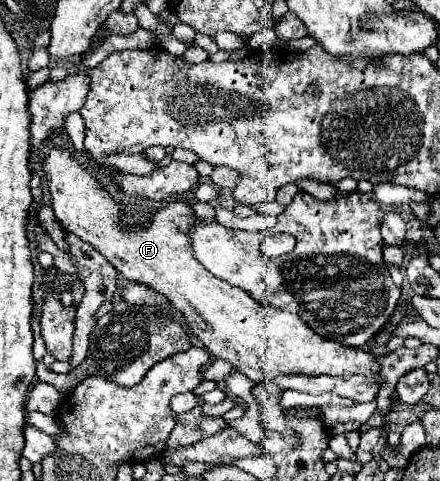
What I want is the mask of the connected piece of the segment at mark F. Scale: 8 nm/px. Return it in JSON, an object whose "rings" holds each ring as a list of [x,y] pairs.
{"rings":[[[55,148],[47,160],[45,160],[45,172],[47,172],[47,186],[51,194],[51,206],[63,228],[81,240],[93,244],[127,280],[145,284],[159,294],[163,294],[179,312],[183,312],[185,320],[189,322],[191,332],[203,342],[203,346],[221,360],[231,362],[241,374],[245,374],[253,382],[265,382],[275,376],[341,376],[349,378],[353,374],[365,376],[373,380],[375,384],[383,384],[383,378],[379,376],[379,364],[371,352],[365,352],[361,348],[351,348],[337,344],[333,340],[327,340],[319,336],[315,330],[311,330],[299,316],[293,316],[289,312],[263,306],[255,298],[251,298],[247,292],[243,292],[237,286],[231,286],[217,276],[213,276],[195,256],[193,248],[189,244],[189,228],[197,224],[197,216],[193,208],[185,202],[171,202],[159,212],[153,214],[153,220],[139,230],[131,230],[129,226],[123,226],[119,222],[121,204],[113,202],[103,188],[99,186],[99,180],[93,172],[83,168],[67,150]]]}

